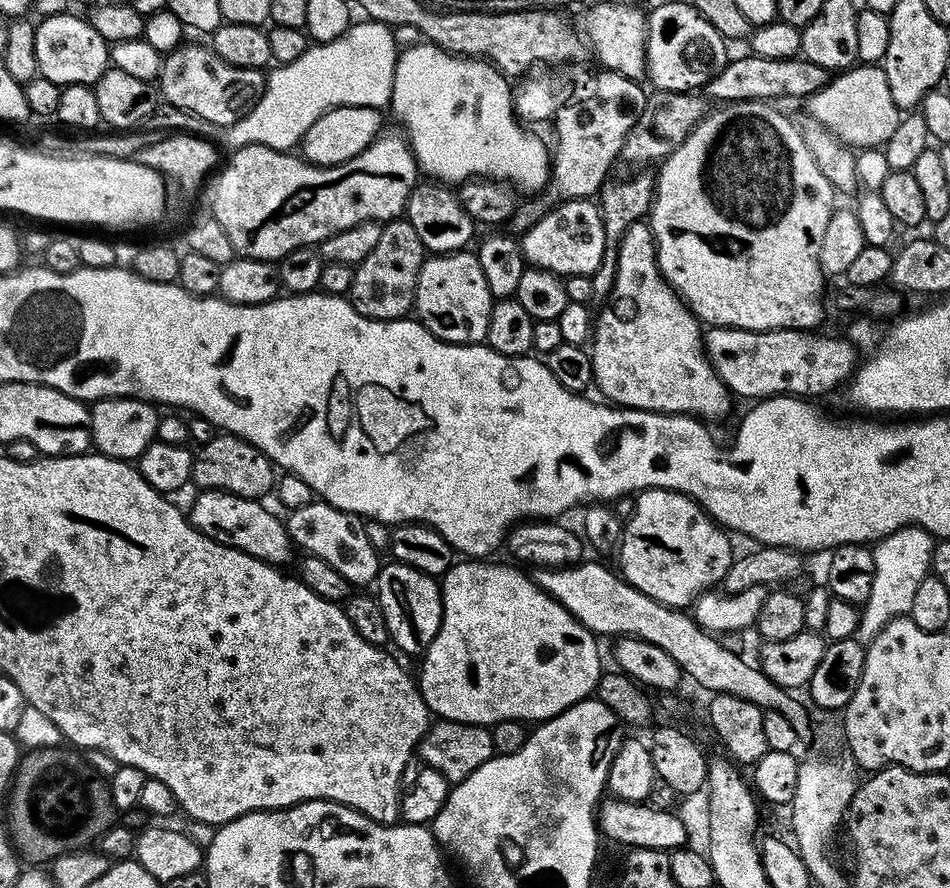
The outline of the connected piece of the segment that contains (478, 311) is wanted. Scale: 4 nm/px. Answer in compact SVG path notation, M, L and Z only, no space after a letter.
M471 251L432 254L425 259L416 287L414 316L439 340L447 344L485 343L493 303L482 266Z

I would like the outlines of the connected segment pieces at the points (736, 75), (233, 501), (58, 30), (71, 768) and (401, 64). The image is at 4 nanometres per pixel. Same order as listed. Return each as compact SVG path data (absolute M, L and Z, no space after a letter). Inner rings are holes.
M746 54L729 59L728 65L718 73L702 92L714 102L731 102L733 100L767 100L780 102L783 96L801 96L807 98L823 88L830 79L830 72L822 66L805 58L771 60L758 55Z
M211 490L201 491L199 495L200 497L192 504L190 519L192 525L202 534L206 534L214 542L242 550L254 558L263 560L265 564L284 566L284 563L291 558L294 545L291 536L288 534L285 521L281 519L281 517L279 520L270 509L263 508L263 503L261 503L260 500L247 500L246 498L235 496L229 492L214 492Z
M71 11L43 17L36 24L34 54L38 58L38 75L61 88L75 84L94 86L110 67L110 45L94 30L91 19L72 16Z
M72 746L33 748L25 751L19 757L10 785L11 800L12 817L6 824L10 829L12 847L25 861L33 860L36 863L33 865L36 866L47 865L67 852L78 852L95 845L102 833L117 823L118 810L112 801L109 781L99 776L89 766L87 759Z
M419 43L405 52L403 49L396 57L390 101L393 114L404 123L403 131L413 156L419 158L419 171L453 186L463 184L466 178L487 178L493 182L503 182L521 193L539 193L543 189L540 187L550 180L550 148L538 137L528 136L529 129L518 119L514 107L514 88L508 85L511 84L509 77L502 75L487 60L454 56L436 44ZM428 156L440 160L441 165L432 165Z

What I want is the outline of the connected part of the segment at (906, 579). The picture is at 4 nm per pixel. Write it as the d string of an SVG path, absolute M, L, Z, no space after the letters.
M900 528L894 534L875 541L872 548L874 558L874 586L870 586L870 598L862 605L860 625L855 639L867 645L890 622L899 616L908 616L914 606L914 594L918 586L929 576L932 566L934 537L925 528Z

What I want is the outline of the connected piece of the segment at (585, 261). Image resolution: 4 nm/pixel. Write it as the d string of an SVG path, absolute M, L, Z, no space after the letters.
M585 198L582 200L565 199L564 204L557 203L544 217L530 230L526 230L520 240L520 245L524 251L525 261L533 268L550 270L554 274L565 278L570 276L590 276L602 262L602 254L606 246L606 230L602 226L602 214L600 213L599 203L595 199Z

